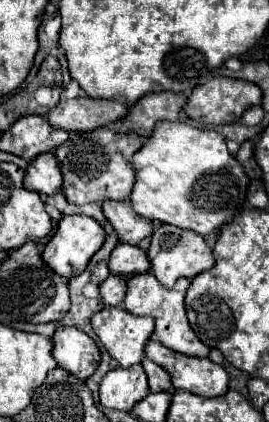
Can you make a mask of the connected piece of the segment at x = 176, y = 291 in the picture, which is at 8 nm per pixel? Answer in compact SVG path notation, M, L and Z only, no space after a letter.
M143 273L143 275L133 275L127 281L127 295L125 295L125 303L123 307L131 313L131 315L143 315L143 317L153 317L155 319L155 339L165 345L171 351L183 353L183 355L193 355L193 357L207 357L209 355L209 347L203 345L193 329L187 323L187 315L185 315L185 291L189 287L189 279L179 279L175 283L173 289L165 289L155 275L151 273Z

